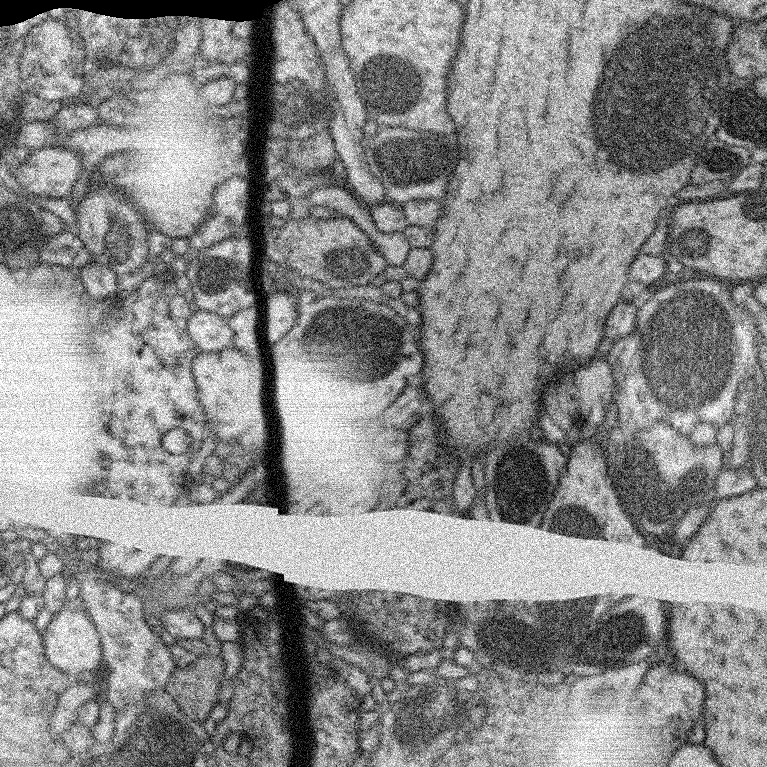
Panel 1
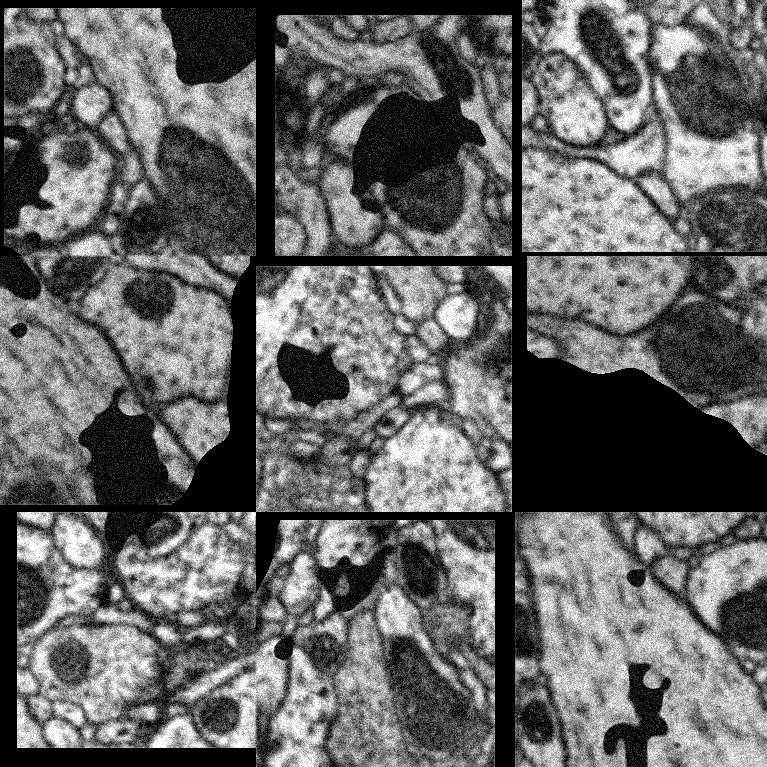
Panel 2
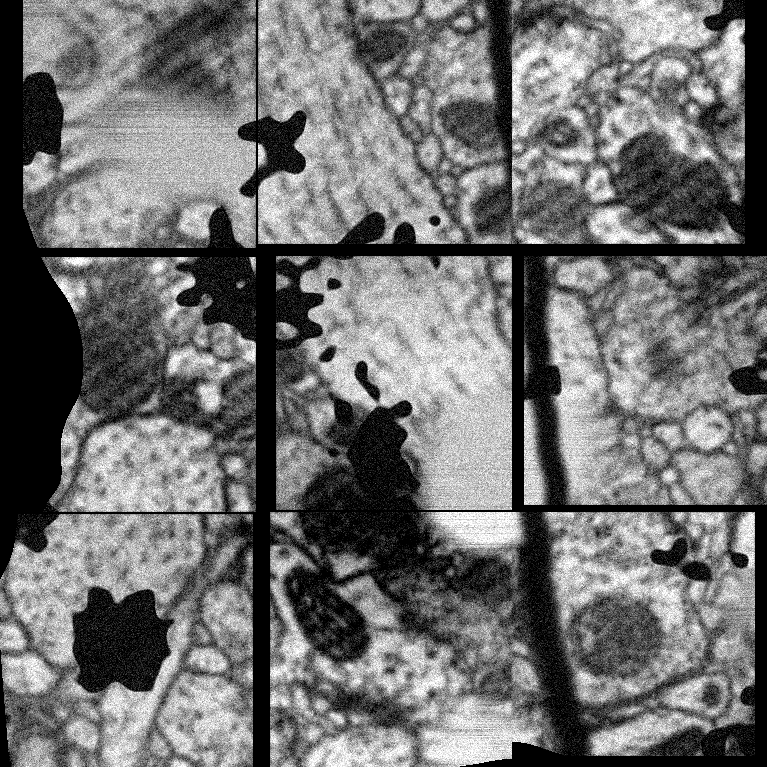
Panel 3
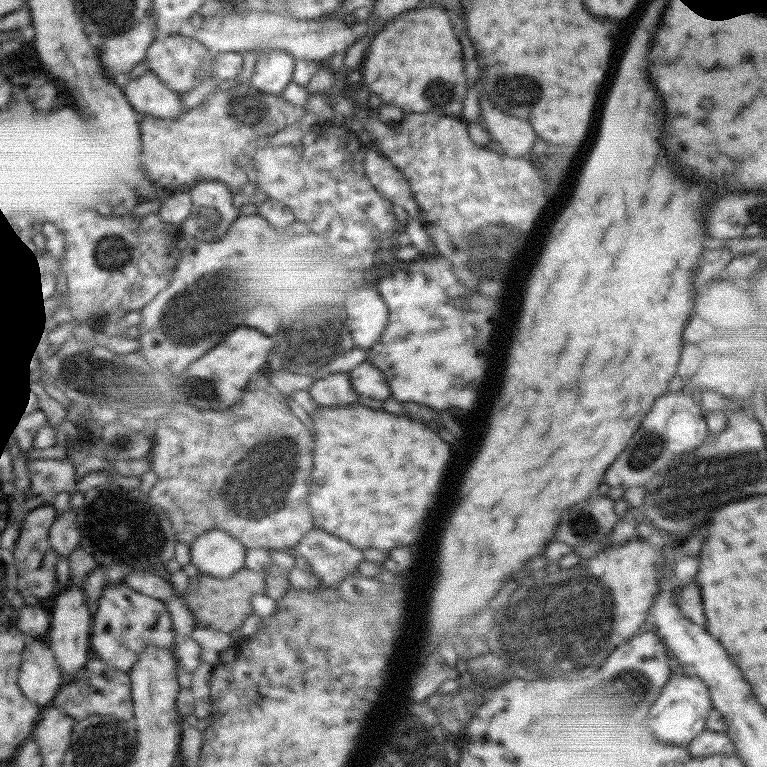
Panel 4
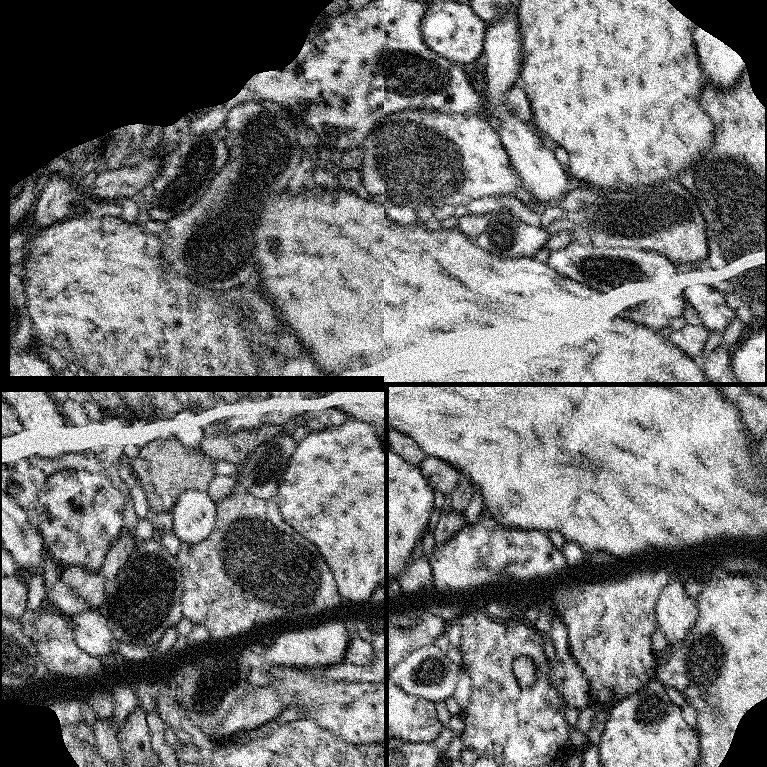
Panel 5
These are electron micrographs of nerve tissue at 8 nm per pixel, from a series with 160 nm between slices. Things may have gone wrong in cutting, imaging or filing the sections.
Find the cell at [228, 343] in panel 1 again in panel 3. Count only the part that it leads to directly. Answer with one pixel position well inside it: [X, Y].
[597, 187]

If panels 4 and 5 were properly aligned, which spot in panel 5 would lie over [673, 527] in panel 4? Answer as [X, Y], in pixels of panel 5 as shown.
[567, 192]

